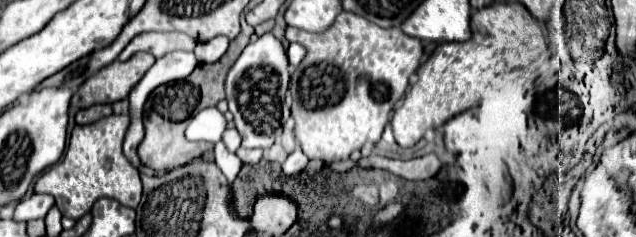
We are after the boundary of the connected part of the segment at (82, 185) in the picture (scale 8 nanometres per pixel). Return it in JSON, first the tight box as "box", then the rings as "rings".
{"box":[35,115,141,219],"rings":[[[109,115],[93,125],[77,125],[71,133],[65,157],[39,177],[35,183],[35,193],[53,195],[59,211],[71,219],[81,219],[89,213],[99,197],[109,197],[135,209],[141,201],[141,179],[139,171],[123,155],[123,141],[129,123],[129,115]]]}

